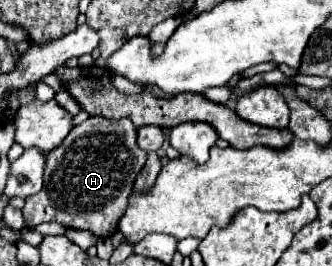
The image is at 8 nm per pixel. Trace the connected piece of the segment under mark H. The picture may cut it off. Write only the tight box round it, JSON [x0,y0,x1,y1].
[22,118,146,238]

